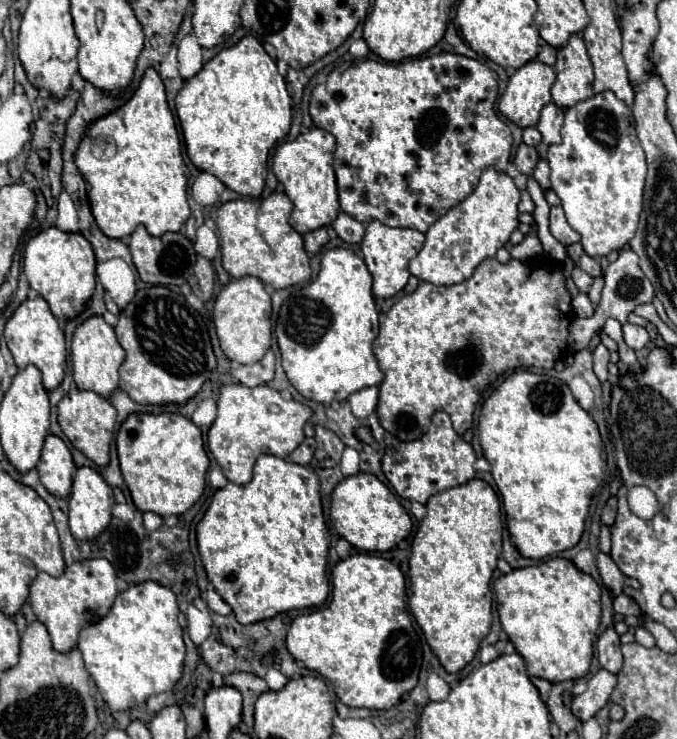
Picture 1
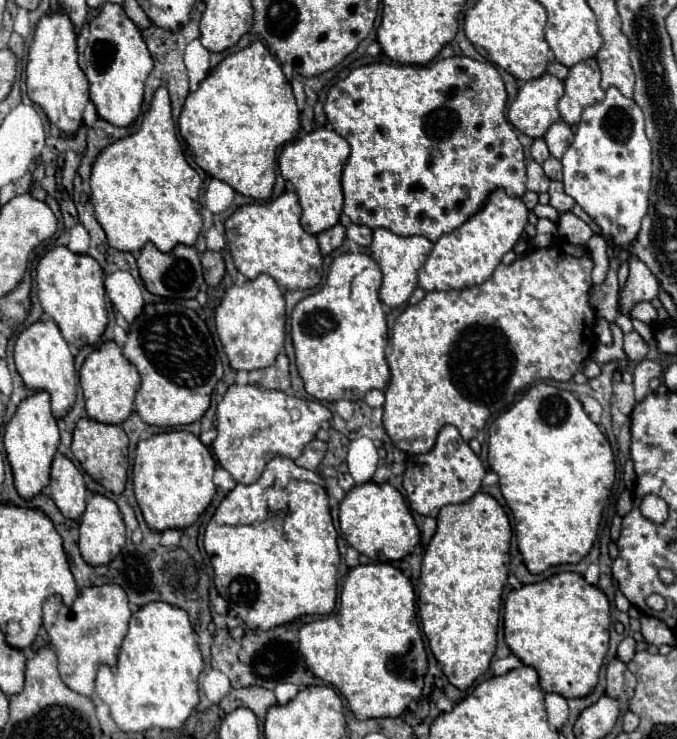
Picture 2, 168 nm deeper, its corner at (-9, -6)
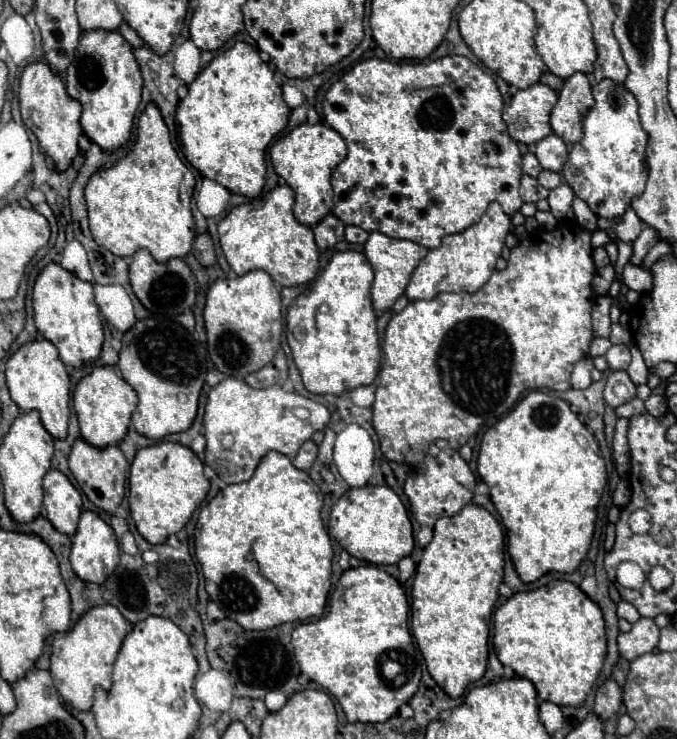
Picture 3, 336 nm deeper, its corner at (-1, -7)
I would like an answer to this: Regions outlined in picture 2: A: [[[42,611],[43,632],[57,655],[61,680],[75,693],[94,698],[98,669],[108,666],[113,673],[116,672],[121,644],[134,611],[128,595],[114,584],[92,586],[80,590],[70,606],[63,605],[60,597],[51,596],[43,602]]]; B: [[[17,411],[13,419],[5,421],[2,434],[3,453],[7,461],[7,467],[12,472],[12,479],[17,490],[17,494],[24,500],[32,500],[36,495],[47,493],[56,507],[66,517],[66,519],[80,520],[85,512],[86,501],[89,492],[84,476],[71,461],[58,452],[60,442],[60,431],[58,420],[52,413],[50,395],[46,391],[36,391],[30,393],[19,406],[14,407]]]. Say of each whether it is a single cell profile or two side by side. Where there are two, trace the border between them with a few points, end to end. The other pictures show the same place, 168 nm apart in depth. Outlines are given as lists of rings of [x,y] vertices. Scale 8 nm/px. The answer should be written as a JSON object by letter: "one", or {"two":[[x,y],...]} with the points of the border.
{"A":"one","B":{"two":[[58,452],[52,458],[46,491]]}}

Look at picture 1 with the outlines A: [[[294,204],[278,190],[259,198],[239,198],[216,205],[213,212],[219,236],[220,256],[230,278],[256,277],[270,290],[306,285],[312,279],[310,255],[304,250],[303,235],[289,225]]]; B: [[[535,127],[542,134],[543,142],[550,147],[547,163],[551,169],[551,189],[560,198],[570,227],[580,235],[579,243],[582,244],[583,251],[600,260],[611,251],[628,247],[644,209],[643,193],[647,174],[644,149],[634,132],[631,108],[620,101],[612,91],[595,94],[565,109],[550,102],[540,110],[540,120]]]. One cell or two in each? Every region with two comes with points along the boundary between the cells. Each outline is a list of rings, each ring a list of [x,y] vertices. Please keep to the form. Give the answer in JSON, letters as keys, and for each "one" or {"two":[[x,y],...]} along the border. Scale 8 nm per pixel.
{"A":"one","B":{"two":[[565,109],[560,129],[560,142],[549,146]]}}

